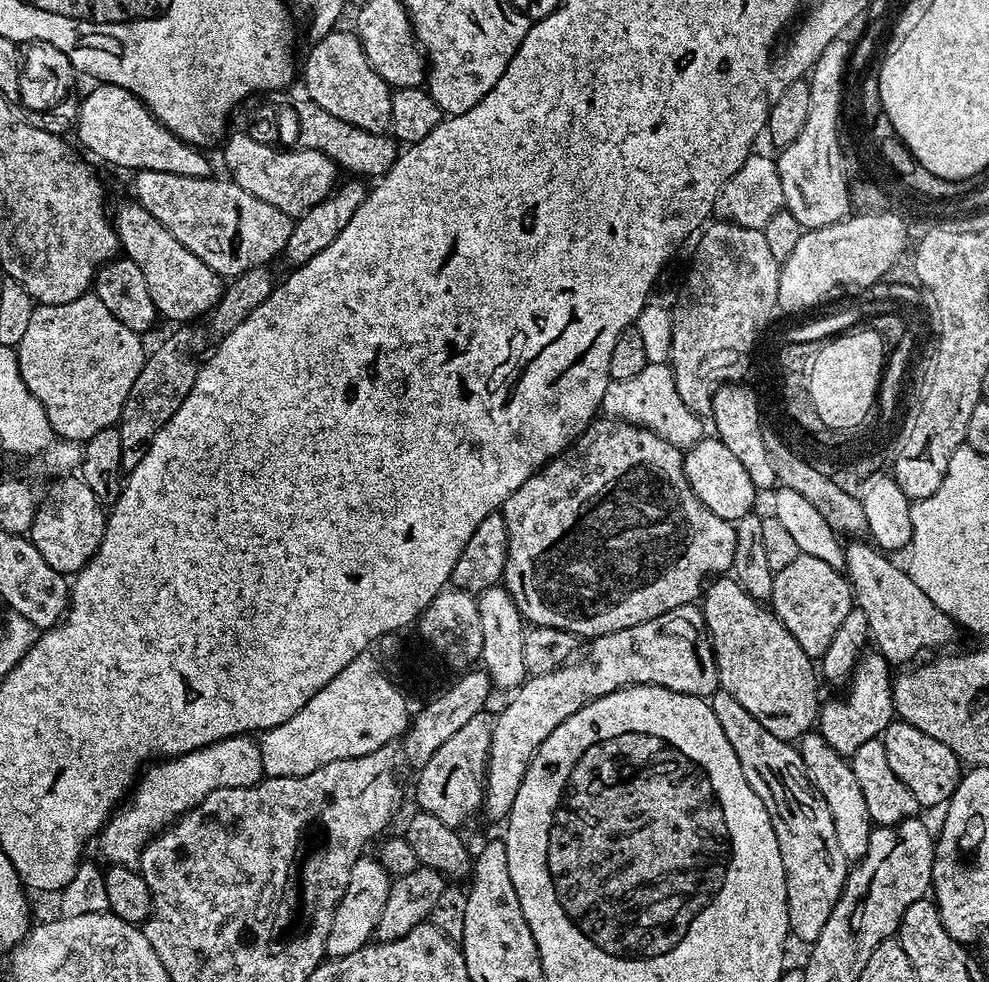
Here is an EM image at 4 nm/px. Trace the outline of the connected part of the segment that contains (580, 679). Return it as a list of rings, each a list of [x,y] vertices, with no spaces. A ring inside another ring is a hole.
[[[687,604],[686,606],[678,606],[674,610],[670,610],[666,614],[662,614],[658,618],[650,618],[650,622],[638,622],[638,626],[630,626],[626,630],[614,630],[614,634],[606,634],[605,636],[591,637],[588,648],[588,656],[584,656],[581,660],[572,658],[567,663],[561,664],[553,669],[550,673],[538,674],[537,676],[529,675],[519,688],[511,693],[512,701],[501,710],[495,717],[492,730],[492,744],[489,747],[487,776],[484,777],[484,798],[482,810],[484,814],[492,820],[505,821],[512,812],[514,798],[518,798],[518,786],[522,786],[526,770],[530,766],[530,762],[534,758],[534,754],[538,750],[538,746],[542,746],[542,742],[546,742],[546,738],[550,738],[550,734],[554,730],[558,730],[558,726],[562,726],[562,722],[566,722],[566,718],[570,718],[570,714],[574,714],[578,710],[582,710],[582,706],[586,706],[591,700],[596,700],[600,696],[605,696],[611,692],[617,692],[619,688],[626,688],[629,684],[661,684],[663,688],[669,688],[675,692],[682,694],[690,694],[701,698],[711,698],[720,688],[720,679],[718,678],[718,666],[716,665],[716,655],[712,649],[712,640],[708,637],[708,627],[704,621],[703,607],[696,604]]]

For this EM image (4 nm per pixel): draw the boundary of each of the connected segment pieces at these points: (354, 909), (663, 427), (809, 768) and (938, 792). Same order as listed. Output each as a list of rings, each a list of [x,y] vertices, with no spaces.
[[[362,854],[354,862],[354,870],[350,870],[350,882],[346,882],[346,894],[342,894],[334,910],[334,922],[330,922],[330,934],[326,934],[324,947],[329,957],[345,956],[354,954],[354,950],[362,950],[373,939],[382,906],[386,906],[392,885],[389,870],[375,855],[368,855]]]
[[[649,363],[642,368],[641,373],[630,379],[609,379],[601,409],[613,419],[628,420],[650,429],[681,450],[691,448],[706,434],[701,421],[703,419],[697,413],[691,412],[682,402],[677,383],[674,382],[672,367],[667,363]]]
[[[819,731],[804,733],[798,741],[800,756],[804,760],[804,769],[812,780],[812,787],[822,794],[830,814],[834,818],[834,835],[838,837],[838,847],[850,862],[860,860],[866,854],[866,846],[870,846],[870,834],[873,822],[870,809],[866,806],[866,798],[858,786],[858,778],[854,778],[851,763],[840,756],[826,738],[820,736]]]
[[[893,719],[892,723],[884,729],[882,739],[886,746],[886,758],[894,769],[894,774],[902,778],[906,790],[914,794],[917,805],[921,809],[936,808],[947,805],[951,800],[954,790],[958,786],[962,775],[962,761],[938,738],[930,738],[930,734],[922,734],[905,720]]]

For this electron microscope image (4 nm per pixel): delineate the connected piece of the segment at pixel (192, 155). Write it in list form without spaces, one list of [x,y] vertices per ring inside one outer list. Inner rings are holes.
[[[97,83],[79,101],[74,135],[92,156],[116,168],[132,168],[133,173],[158,170],[166,174],[182,174],[186,178],[212,176],[212,164],[199,147],[179,140],[143,102],[124,86]]]

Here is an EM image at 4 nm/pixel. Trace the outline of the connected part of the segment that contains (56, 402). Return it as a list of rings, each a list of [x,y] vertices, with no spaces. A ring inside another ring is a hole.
[[[92,292],[72,302],[35,305],[24,336],[16,344],[19,372],[30,392],[42,402],[57,437],[83,442],[119,421],[122,406],[148,357],[142,340],[139,333],[119,322]]]

